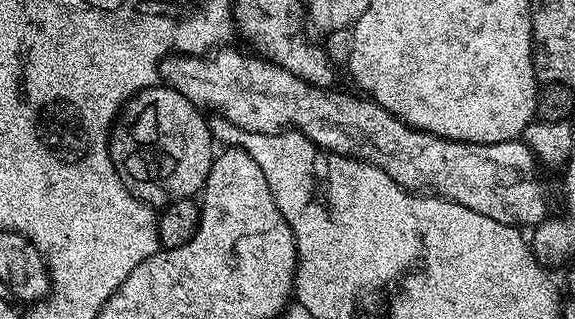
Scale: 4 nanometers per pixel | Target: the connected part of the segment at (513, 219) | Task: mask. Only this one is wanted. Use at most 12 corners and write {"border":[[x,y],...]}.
{"border":[[234,46],[156,70],[240,130],[303,132],[399,188],[530,230],[547,219],[520,138],[408,126]]}

